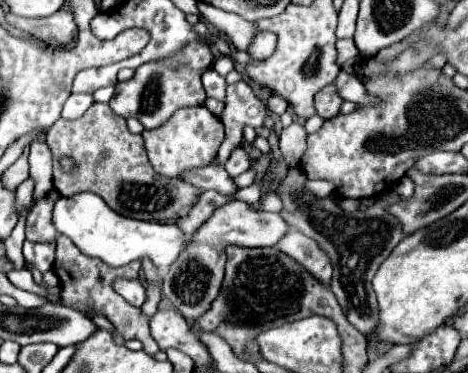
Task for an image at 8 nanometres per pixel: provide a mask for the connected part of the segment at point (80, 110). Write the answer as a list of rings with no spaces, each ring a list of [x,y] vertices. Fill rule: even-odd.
[[[71,94],[71,98],[63,106],[63,118],[65,120],[75,120],[85,114],[85,110],[93,104],[93,98],[89,94]]]

